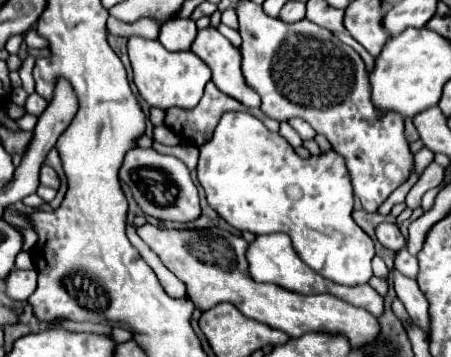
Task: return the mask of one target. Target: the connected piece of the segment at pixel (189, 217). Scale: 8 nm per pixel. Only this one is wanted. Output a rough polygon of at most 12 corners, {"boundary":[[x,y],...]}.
{"boundary":[[131,149],[119,169],[161,221],[199,217],[199,195],[177,157]]}

